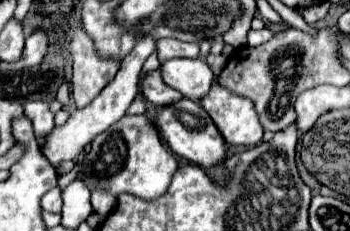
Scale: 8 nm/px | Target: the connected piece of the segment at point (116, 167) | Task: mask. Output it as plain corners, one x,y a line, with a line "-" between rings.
141,114
123,116
119,122
93,138
89,154
77,164
77,180
83,180
89,190
105,190
115,196
129,192
141,200
153,202
167,192
175,170
175,154
155,134
149,118

